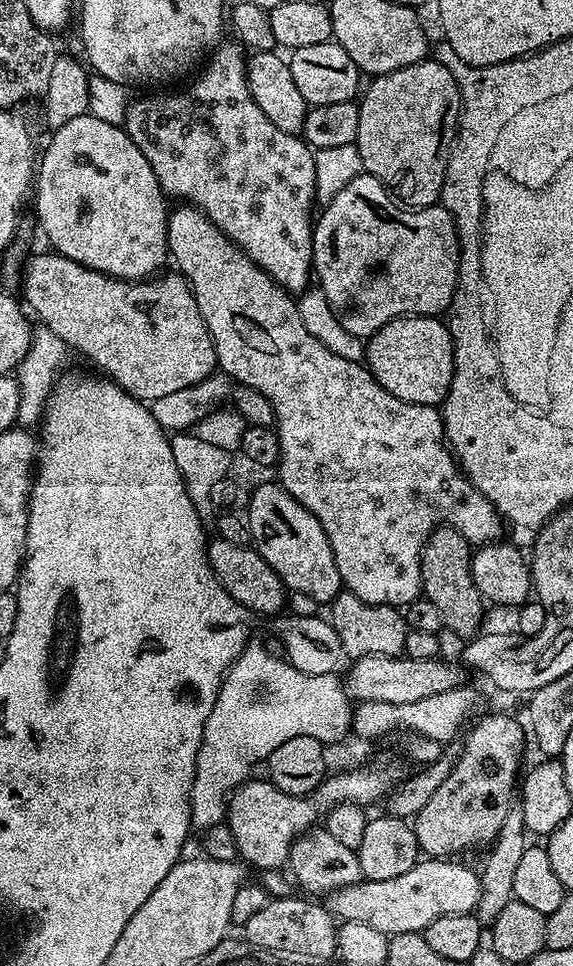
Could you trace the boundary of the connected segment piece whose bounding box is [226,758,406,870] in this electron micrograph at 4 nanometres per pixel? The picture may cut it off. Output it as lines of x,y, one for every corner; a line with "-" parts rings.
372,758
360,768
329,775
316,787
313,795
302,797
291,796
278,790
278,786
274,786
271,779
249,778
228,800
226,825
234,834
239,859
245,865
253,864
260,868
259,870
283,869
288,863
288,855
296,837
309,831
321,819
322,814
327,814
337,804
369,806
368,804
375,800
383,801
405,776
402,761
380,762

